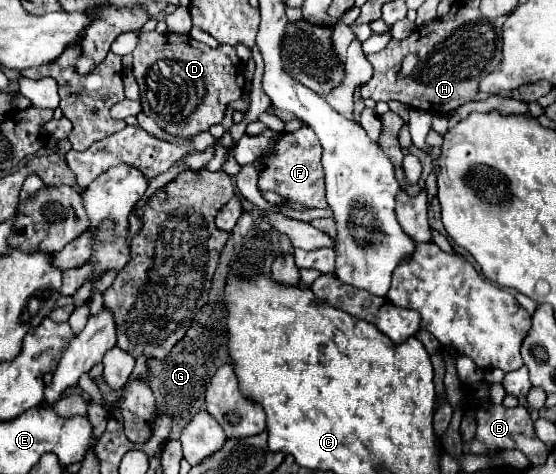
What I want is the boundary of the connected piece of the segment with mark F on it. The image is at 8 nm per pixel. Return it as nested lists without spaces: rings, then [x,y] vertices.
[[[302,126],[296,132],[280,132],[276,136],[276,144],[272,150],[260,156],[264,170],[258,178],[260,192],[276,192],[282,198],[296,202],[304,208],[328,208],[324,198],[324,180],[322,180],[322,164],[320,164],[320,140],[310,130],[310,126]]]

